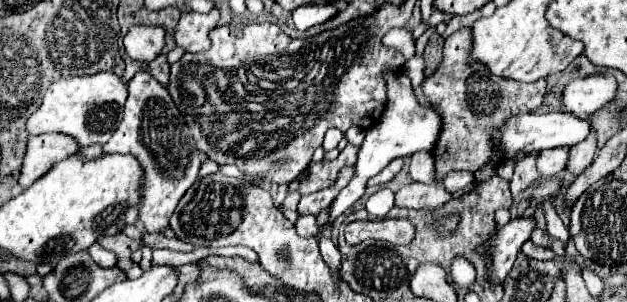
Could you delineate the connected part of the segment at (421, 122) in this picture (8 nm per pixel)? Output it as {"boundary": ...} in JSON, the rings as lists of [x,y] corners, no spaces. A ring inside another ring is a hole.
{"boundary":[[[389,72],[387,76],[387,108],[381,116],[381,120],[371,126],[367,130],[367,136],[361,144],[361,150],[359,150],[359,158],[355,164],[356,172],[353,182],[349,182],[331,202],[329,206],[329,220],[323,224],[317,240],[319,240],[319,248],[321,248],[321,256],[323,260],[335,270],[339,272],[341,268],[341,254],[339,250],[335,248],[333,240],[331,240],[331,228],[333,228],[333,222],[337,216],[341,216],[343,212],[347,212],[365,192],[365,184],[371,176],[375,176],[377,172],[381,172],[393,158],[401,158],[401,156],[411,156],[413,152],[419,152],[419,150],[433,150],[435,142],[437,142],[437,136],[441,132],[441,118],[435,110],[427,108],[427,106],[421,106],[413,94],[413,88],[411,88],[411,82],[405,74],[397,74],[397,72]]]}

